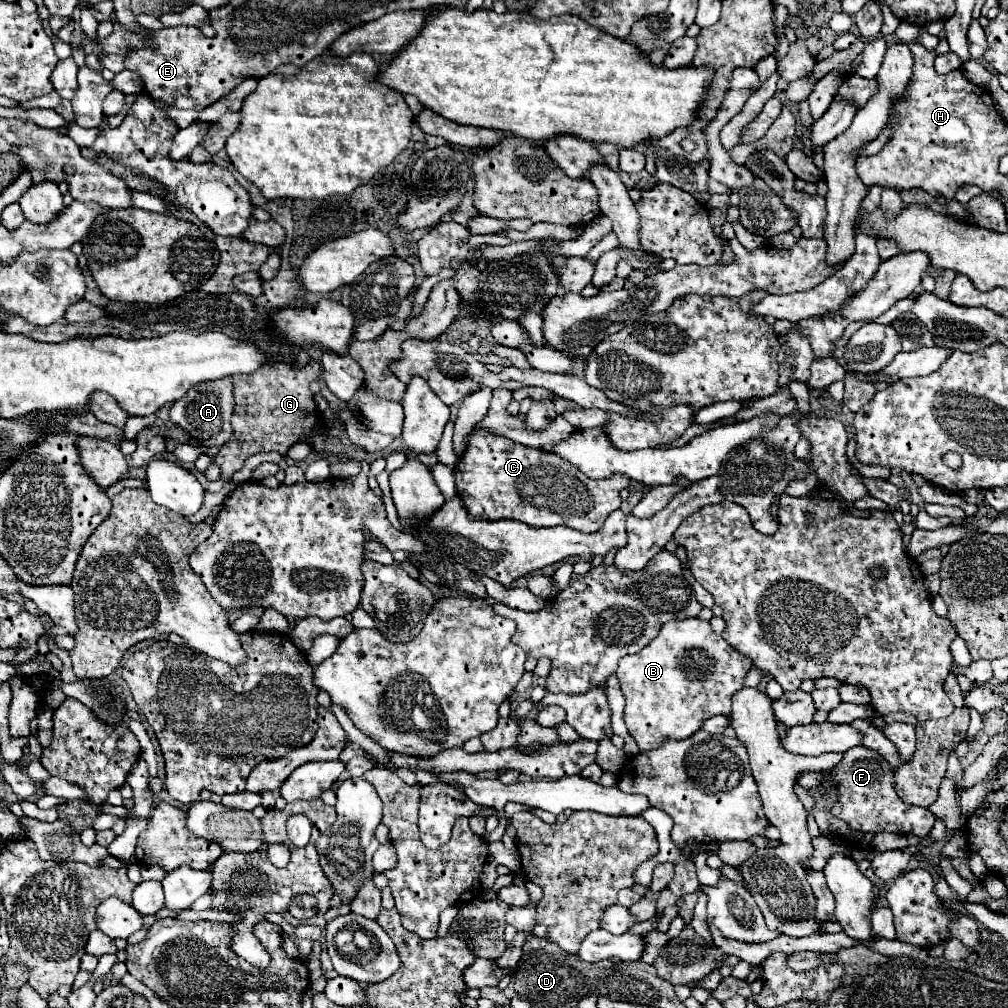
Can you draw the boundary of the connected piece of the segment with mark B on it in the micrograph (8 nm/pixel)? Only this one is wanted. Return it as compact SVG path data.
M683 619L665 623L659 635L647 647L643 647L635 655L623 657L615 673L625 695L625 725L629 729L629 735L637 741L641 751L651 751L669 739L689 739L709 717L729 717L731 697L733 693L743 689L743 679L751 667L753 661L733 649L727 641L723 641L723 637L711 629L709 621Z

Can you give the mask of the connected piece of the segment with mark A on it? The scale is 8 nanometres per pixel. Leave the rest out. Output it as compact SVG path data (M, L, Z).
M231 377L203 381L191 387L181 401L175 401L171 407L171 421L181 425L193 439L203 447L221 447L231 437L231 413L233 413L233 385Z

